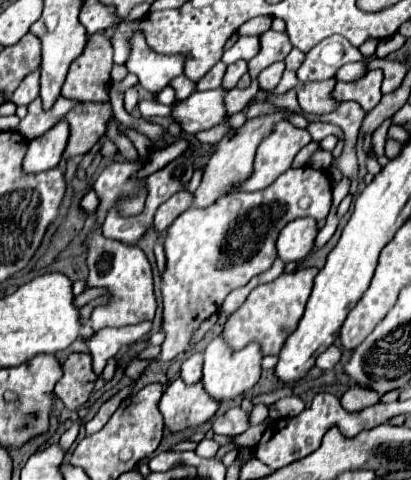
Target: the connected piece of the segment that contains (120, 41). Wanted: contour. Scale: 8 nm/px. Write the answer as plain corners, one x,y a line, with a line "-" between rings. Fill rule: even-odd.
120,25
116,29
116,35
112,37
112,47
114,47
114,63
124,63
128,57
128,37
132,35
136,27
130,25

